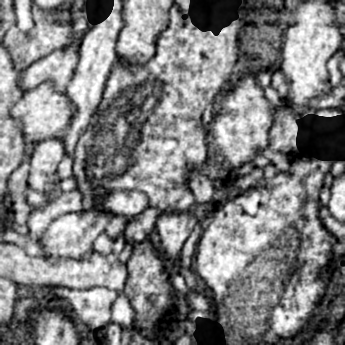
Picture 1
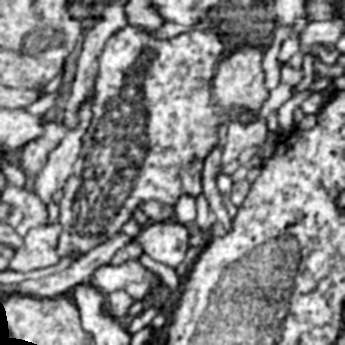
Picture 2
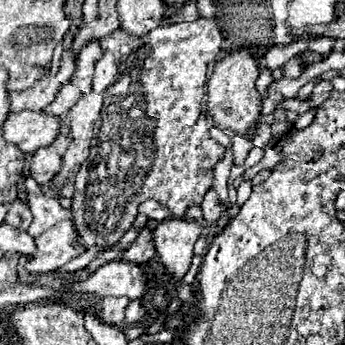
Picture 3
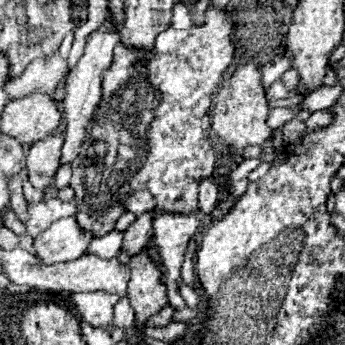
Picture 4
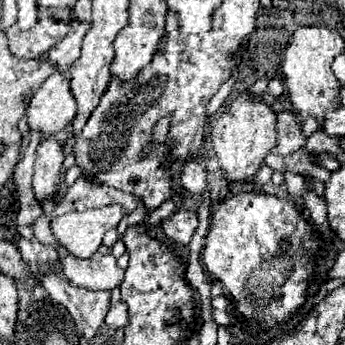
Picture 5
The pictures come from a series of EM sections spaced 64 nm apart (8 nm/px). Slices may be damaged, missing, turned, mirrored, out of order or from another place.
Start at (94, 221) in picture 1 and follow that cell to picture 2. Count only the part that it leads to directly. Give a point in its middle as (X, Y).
(40, 251)

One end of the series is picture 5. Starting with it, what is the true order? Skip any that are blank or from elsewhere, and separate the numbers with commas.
5, 1, 4, 3, 2

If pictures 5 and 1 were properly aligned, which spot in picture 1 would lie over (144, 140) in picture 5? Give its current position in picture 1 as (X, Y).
(147, 139)

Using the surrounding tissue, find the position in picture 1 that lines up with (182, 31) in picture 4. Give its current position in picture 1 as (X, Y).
(182, 29)

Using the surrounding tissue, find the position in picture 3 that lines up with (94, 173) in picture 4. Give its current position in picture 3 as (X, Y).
(98, 178)

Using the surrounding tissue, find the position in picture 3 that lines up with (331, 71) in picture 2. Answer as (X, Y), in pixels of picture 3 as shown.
(326, 70)

